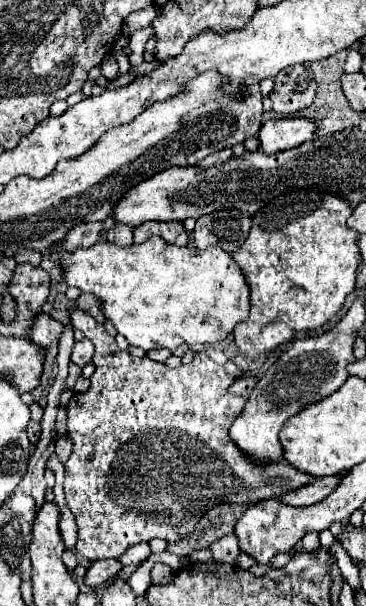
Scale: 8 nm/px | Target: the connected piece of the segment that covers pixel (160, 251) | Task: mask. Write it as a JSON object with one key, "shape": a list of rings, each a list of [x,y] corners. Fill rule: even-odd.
{"shape":[[[153,235],[141,245],[119,247],[99,241],[87,249],[67,251],[61,243],[49,247],[51,261],[63,271],[69,287],[93,293],[101,301],[107,321],[111,321],[129,345],[151,349],[177,349],[187,343],[211,345],[227,339],[235,325],[249,315],[249,287],[239,265],[219,247],[195,249],[169,245]]]}

